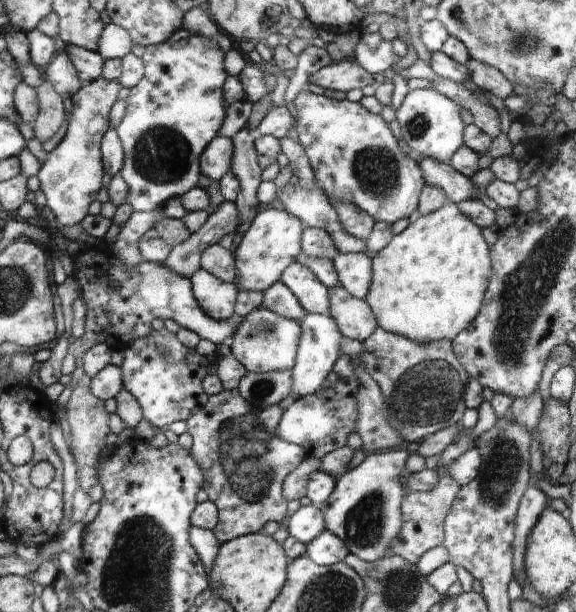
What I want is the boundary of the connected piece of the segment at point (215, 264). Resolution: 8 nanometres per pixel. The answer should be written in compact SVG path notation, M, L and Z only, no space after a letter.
M219 244L209 246L202 254L199 261L200 268L217 279L228 284L236 284L237 268L235 257L229 250Z

